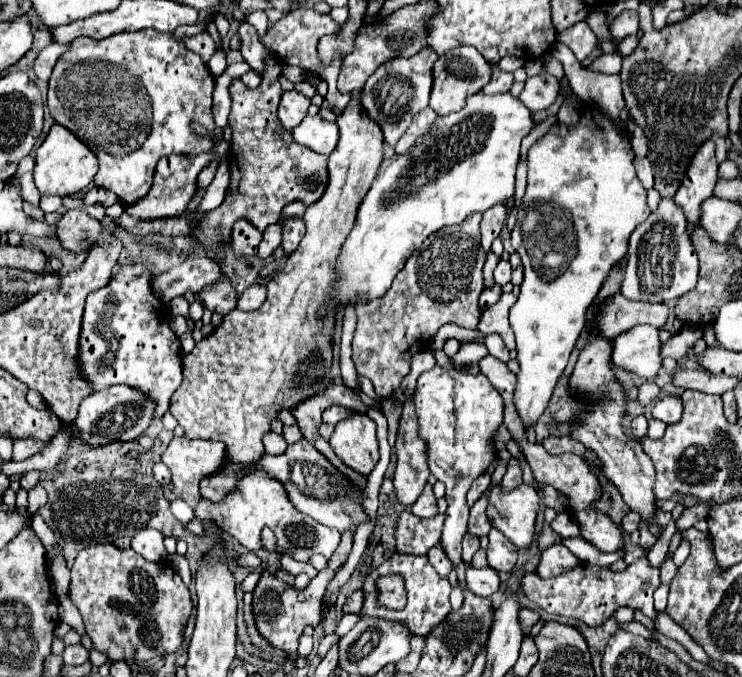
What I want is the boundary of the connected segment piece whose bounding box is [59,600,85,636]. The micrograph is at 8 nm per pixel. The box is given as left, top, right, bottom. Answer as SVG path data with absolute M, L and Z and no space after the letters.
M63 600L59 604L59 616L61 616L61 622L67 622L69 626L73 626L81 636L85 634L85 627L83 622L81 622L81 614L71 604L71 600Z

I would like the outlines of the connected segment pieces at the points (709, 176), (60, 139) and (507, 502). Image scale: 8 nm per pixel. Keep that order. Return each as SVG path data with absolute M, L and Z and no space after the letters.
M707 140L699 152L693 156L689 168L687 168L687 176L679 188L679 192L675 194L675 204L679 204L679 208L683 208L687 222L697 228L699 226L699 206L705 198L709 198L715 190L717 184L717 160L715 160L715 146L713 140Z
M53 124L45 142L37 148L35 152L35 186L45 192L45 194L53 194L53 196L65 196L65 194L75 194L85 190L97 172L97 156L71 132L67 132L67 128L63 128L61 124Z
M521 484L511 492L501 492L499 486L491 490L489 496L489 506L487 506L487 516L495 528L499 528L519 550L525 550L531 546L533 536L535 536L535 518L539 512L539 494L533 486Z

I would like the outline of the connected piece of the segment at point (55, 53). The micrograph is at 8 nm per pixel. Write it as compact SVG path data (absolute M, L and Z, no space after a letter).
M51 42L47 48L43 48L43 50L39 52L37 60L35 60L35 66L33 66L35 78L47 82L49 76L51 76L53 66L55 66L55 62L57 62L57 58L59 58L65 50L67 50L65 44L55 44L55 42Z

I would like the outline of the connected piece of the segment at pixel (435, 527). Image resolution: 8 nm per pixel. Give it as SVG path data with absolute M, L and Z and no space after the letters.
M403 512L397 522L397 552L399 554L427 554L439 544L445 514L433 518L419 518L413 512Z

